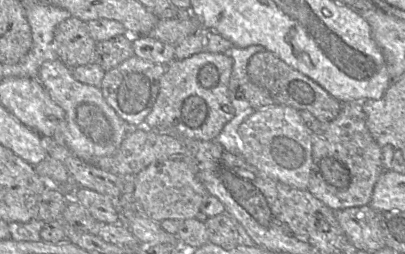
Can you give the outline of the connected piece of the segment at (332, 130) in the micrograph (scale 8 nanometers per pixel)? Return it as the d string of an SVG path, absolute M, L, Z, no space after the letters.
M348 101L342 103L342 108L339 114L329 122L320 123L319 128L312 133L312 169L310 173L308 191L315 198L319 199L321 202L323 202L326 206L328 206L332 210L336 211L336 210L341 210L350 207L369 205L374 186L378 178L384 171L385 170L382 163L382 152L380 146L378 145L374 137L371 135L367 127L366 116L362 108L361 101Z

